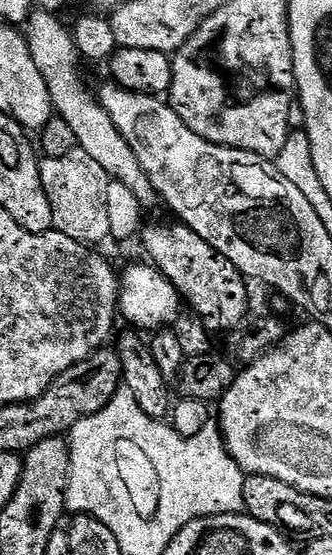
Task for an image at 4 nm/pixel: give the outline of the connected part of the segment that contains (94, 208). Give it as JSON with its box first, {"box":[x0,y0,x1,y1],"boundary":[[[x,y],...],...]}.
{"box":[41,147,111,247],"boundary":[[[78,147],[71,155],[63,155],[59,159],[45,157],[41,161],[41,186],[47,191],[47,199],[51,203],[53,229],[67,235],[67,239],[75,239],[90,247],[100,246],[100,241],[110,240],[111,222],[107,216],[107,187],[110,175]]]}

